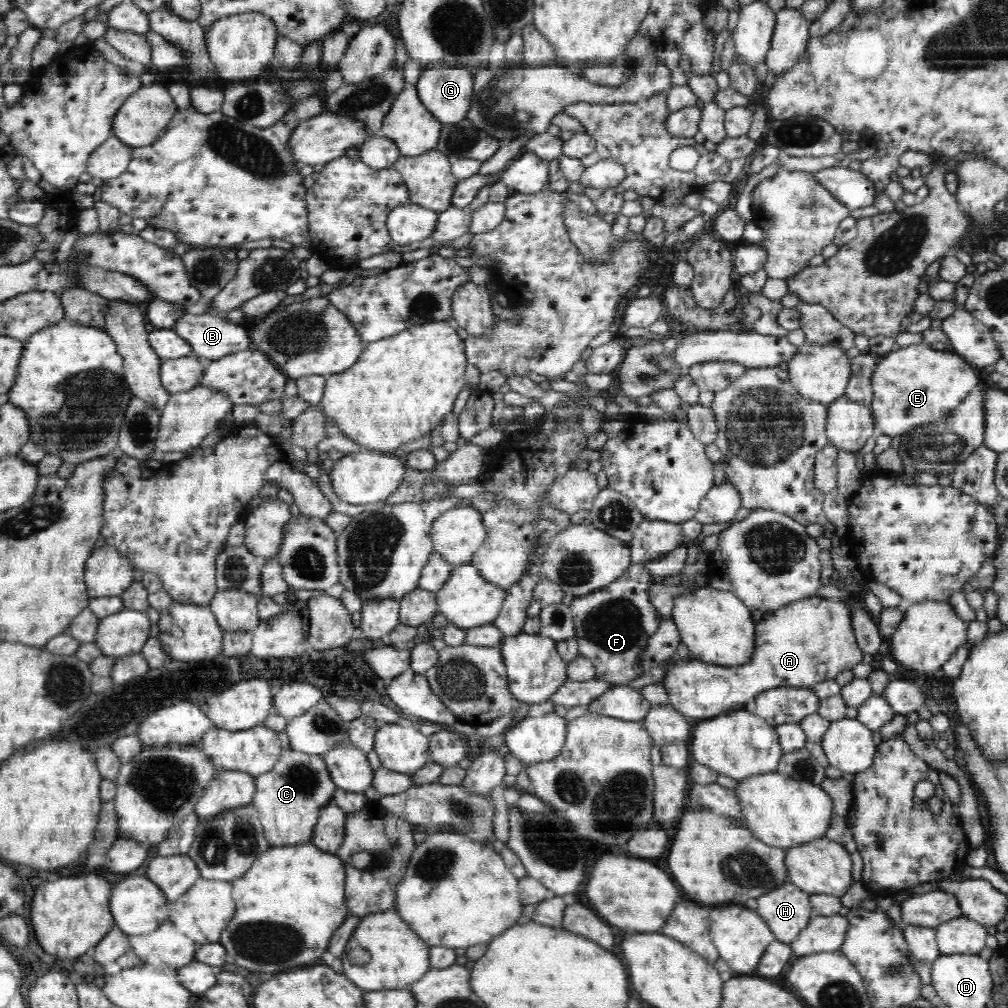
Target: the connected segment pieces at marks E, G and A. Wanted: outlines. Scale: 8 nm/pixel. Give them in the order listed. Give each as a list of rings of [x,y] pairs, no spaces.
[[[925,342],[909,345],[905,348],[895,347],[882,360],[879,360],[878,368],[874,371],[871,379],[875,395],[871,407],[875,425],[882,429],[884,435],[892,437],[892,439],[903,434],[912,434],[924,426],[946,421],[968,395],[979,390],[978,382],[980,382],[976,371],[963,358],[951,351],[932,349]]]
[[[432,68],[422,72],[415,84],[426,108],[443,124],[458,124],[466,120],[474,104],[474,75],[464,68]]]
[[[820,596],[788,604],[778,612],[764,614],[763,619],[756,626],[756,654],[750,666],[730,670],[704,664],[698,660],[689,662],[678,660],[669,668],[663,681],[668,692],[669,705],[686,718],[704,721],[730,714],[732,710],[747,705],[748,702],[754,701],[758,694],[767,690],[783,687],[812,688],[816,684],[833,680],[844,670],[852,670],[854,666],[858,666],[864,656],[863,650],[858,646],[852,620],[854,620],[852,604],[830,602]]]

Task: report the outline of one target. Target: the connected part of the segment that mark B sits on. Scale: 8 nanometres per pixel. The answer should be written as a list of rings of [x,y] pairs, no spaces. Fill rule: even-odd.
[[[188,312],[174,326],[174,329],[190,345],[191,355],[203,361],[220,360],[224,356],[238,354],[238,352],[244,352],[253,347],[250,334],[242,323],[234,323],[225,316],[212,315],[210,312],[202,315],[193,315],[192,312]]]

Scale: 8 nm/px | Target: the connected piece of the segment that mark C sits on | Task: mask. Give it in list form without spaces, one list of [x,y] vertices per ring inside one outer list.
[[[292,748],[280,753],[280,758],[272,770],[256,777],[256,788],[252,804],[260,813],[266,840],[272,847],[310,843],[320,812],[332,803],[337,790],[324,757]]]

